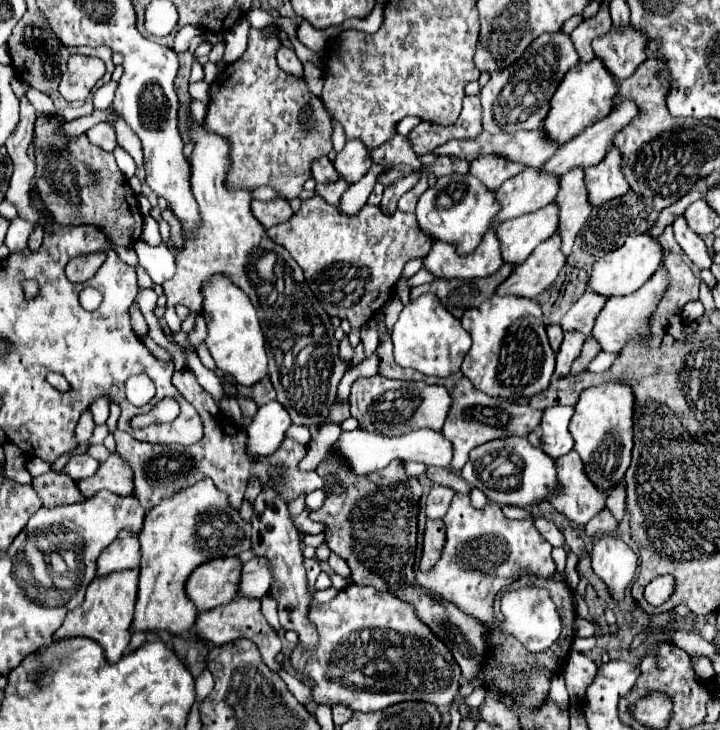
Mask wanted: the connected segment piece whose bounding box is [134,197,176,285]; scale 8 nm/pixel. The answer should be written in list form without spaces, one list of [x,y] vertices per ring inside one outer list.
[[[162,197],[158,198],[157,207],[150,211],[150,214],[154,219],[159,220],[159,230],[162,237],[162,243],[156,245],[156,247],[150,247],[142,241],[138,241],[134,245],[136,253],[138,253],[138,259],[140,259],[140,265],[146,269],[146,273],[152,277],[152,281],[156,285],[164,285],[168,279],[174,277],[176,273],[176,263],[174,263],[174,255],[168,251],[166,247],[166,241],[170,236],[170,226],[164,222],[160,216],[160,212],[167,207],[168,203]]]

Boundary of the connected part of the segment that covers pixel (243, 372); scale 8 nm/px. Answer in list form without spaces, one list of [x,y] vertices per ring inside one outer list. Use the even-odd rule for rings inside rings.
[[[212,279],[212,283],[204,287],[202,317],[208,323],[206,345],[216,361],[216,367],[226,375],[232,375],[238,385],[256,385],[268,373],[268,359],[262,327],[250,299],[240,291],[240,287],[228,283],[228,279]]]

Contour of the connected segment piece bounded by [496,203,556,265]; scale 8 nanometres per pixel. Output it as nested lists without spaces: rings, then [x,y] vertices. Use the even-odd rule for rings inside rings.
[[[556,205],[534,211],[532,215],[522,215],[520,219],[510,219],[496,229],[500,241],[502,261],[508,265],[520,265],[526,257],[556,231]]]

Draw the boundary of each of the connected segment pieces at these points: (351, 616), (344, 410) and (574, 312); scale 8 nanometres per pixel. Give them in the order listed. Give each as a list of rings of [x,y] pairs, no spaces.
[[[350,583],[346,589],[338,591],[338,595],[322,605],[316,605],[310,609],[310,619],[318,627],[320,645],[316,651],[304,651],[304,647],[296,645],[292,651],[292,667],[300,671],[304,677],[312,677],[316,685],[312,687],[314,701],[324,705],[346,705],[354,711],[372,713],[380,711],[388,705],[416,699],[426,701],[436,707],[448,707],[454,697],[458,695],[458,679],[460,679],[460,667],[452,659],[452,653],[432,631],[416,619],[416,613],[412,607],[398,597],[378,591],[374,587],[362,587],[356,583]]]
[[[344,403],[344,405],[334,405],[334,407],[332,407],[328,421],[342,423],[342,421],[344,421],[344,419],[348,419],[348,417],[350,417],[350,415],[348,415],[348,403]]]
[[[588,291],[572,305],[572,309],[562,317],[560,327],[564,331],[580,331],[586,337],[590,337],[594,321],[598,311],[604,307],[606,299],[600,299],[598,295],[588,295]]]

